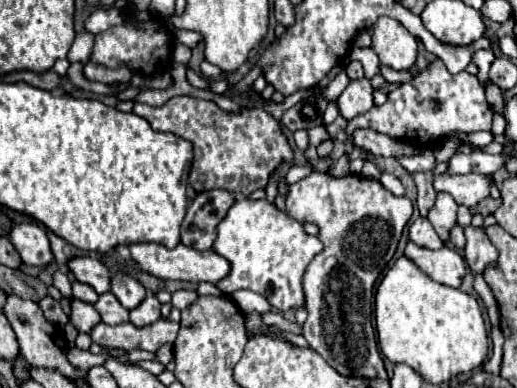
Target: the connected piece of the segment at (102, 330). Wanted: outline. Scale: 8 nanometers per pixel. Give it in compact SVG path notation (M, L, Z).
M159 319L155 325L147 327L135 327L133 323L123 323L123 325L105 325L99 323L91 331L91 339L107 349L123 349L123 351L133 351L133 349L145 349L145 351L157 351L165 343L173 343L179 331L179 323Z

